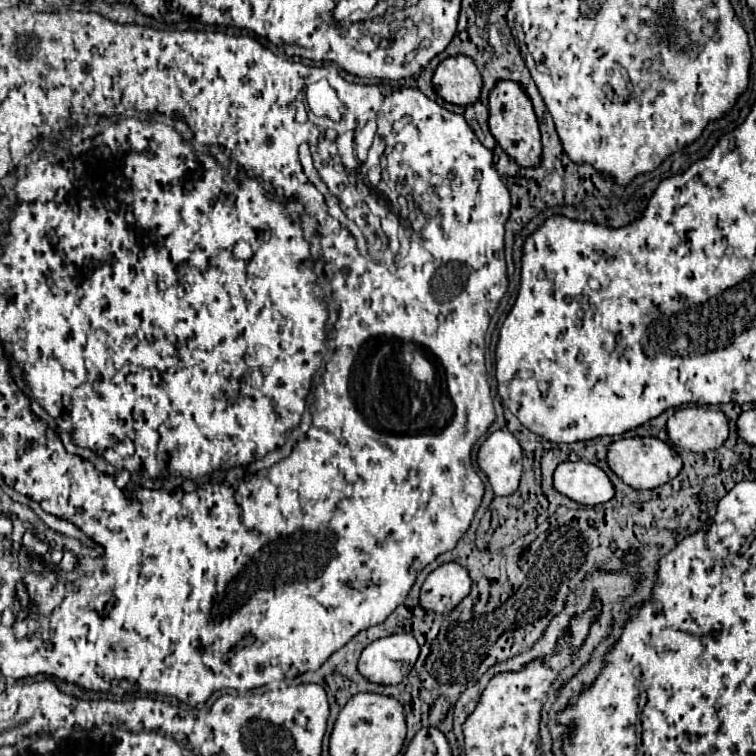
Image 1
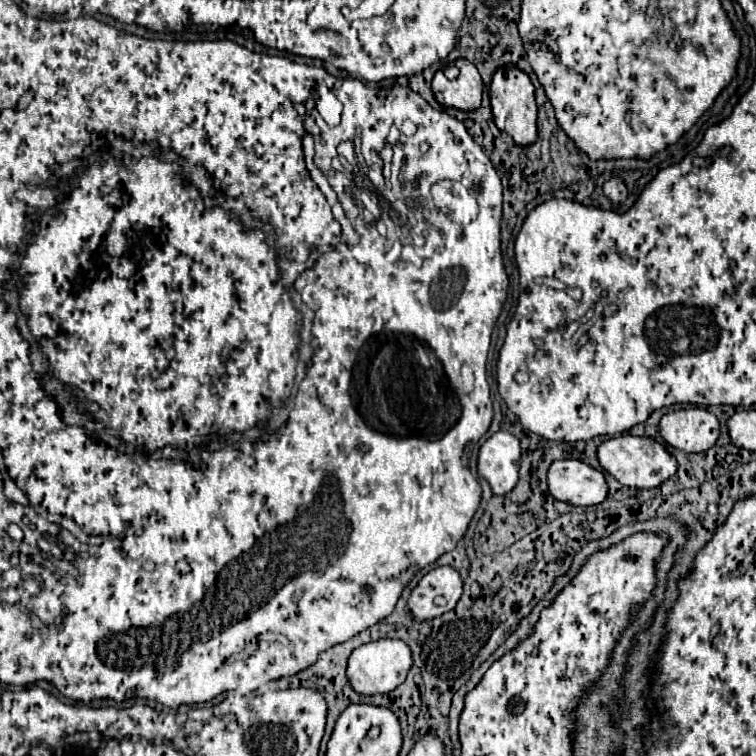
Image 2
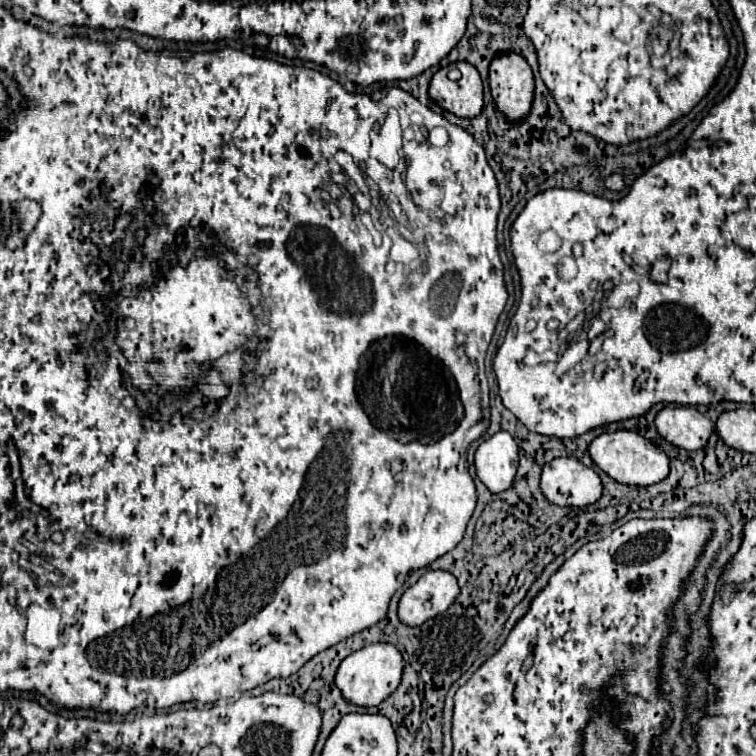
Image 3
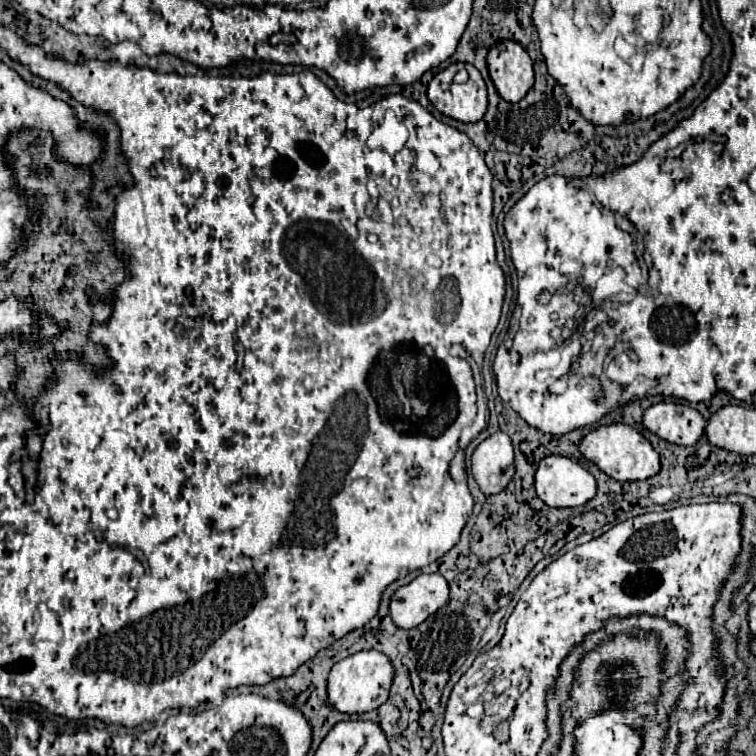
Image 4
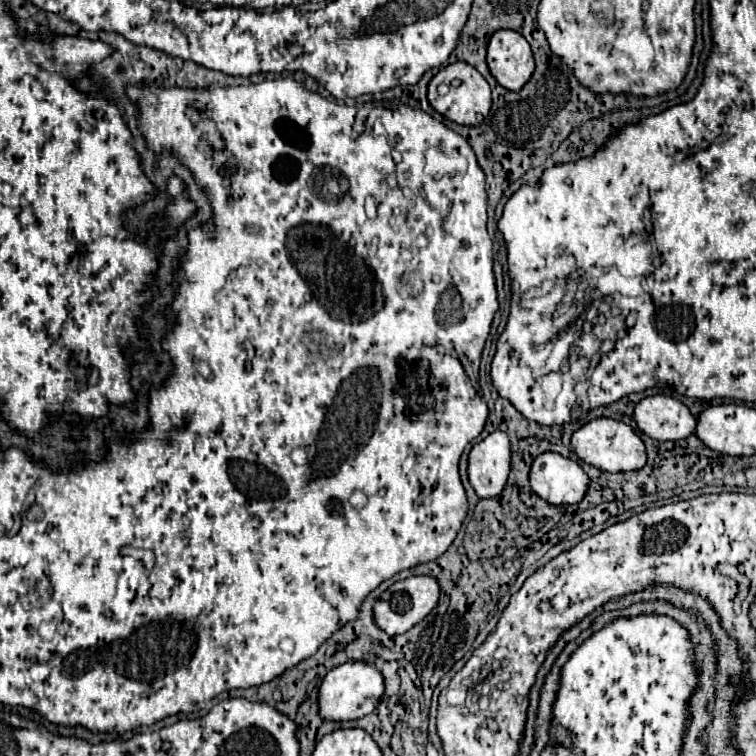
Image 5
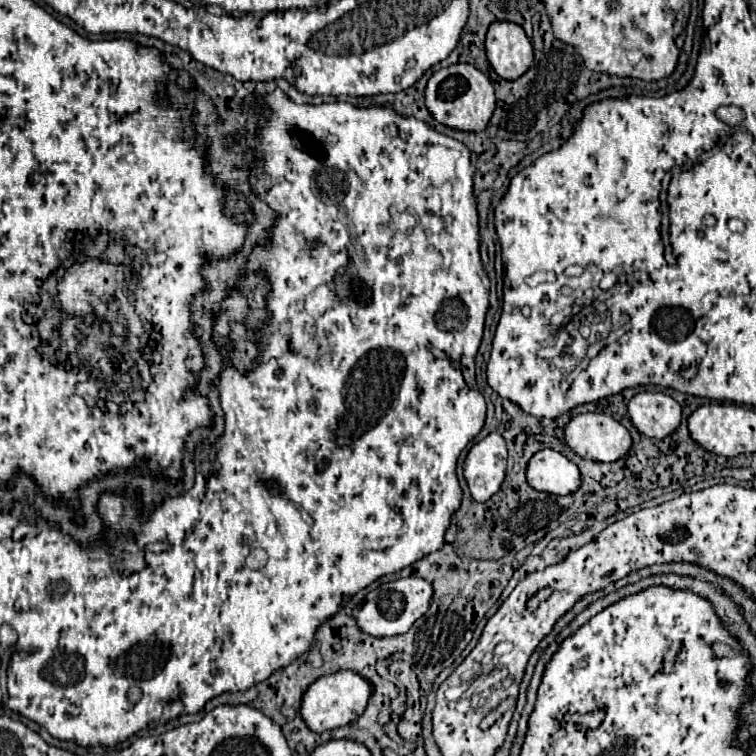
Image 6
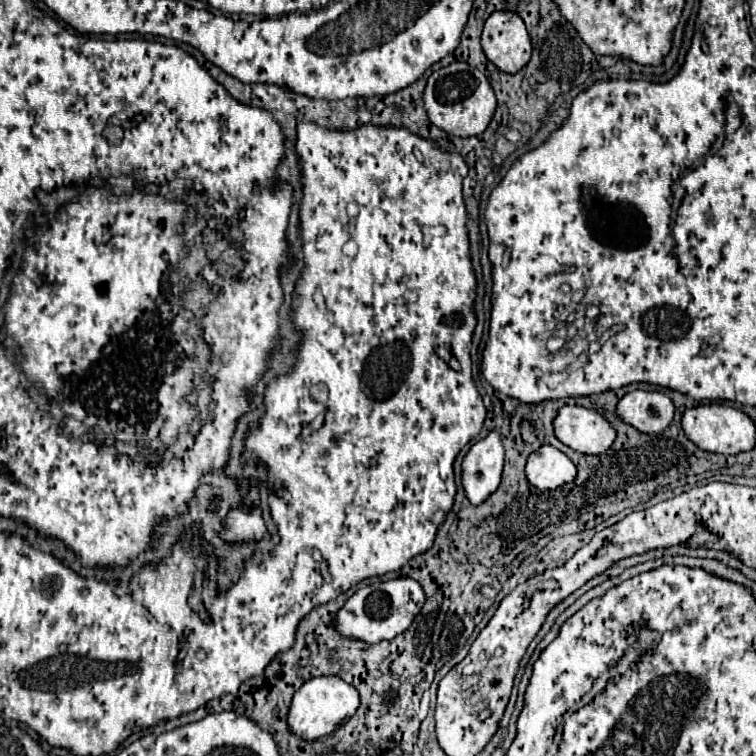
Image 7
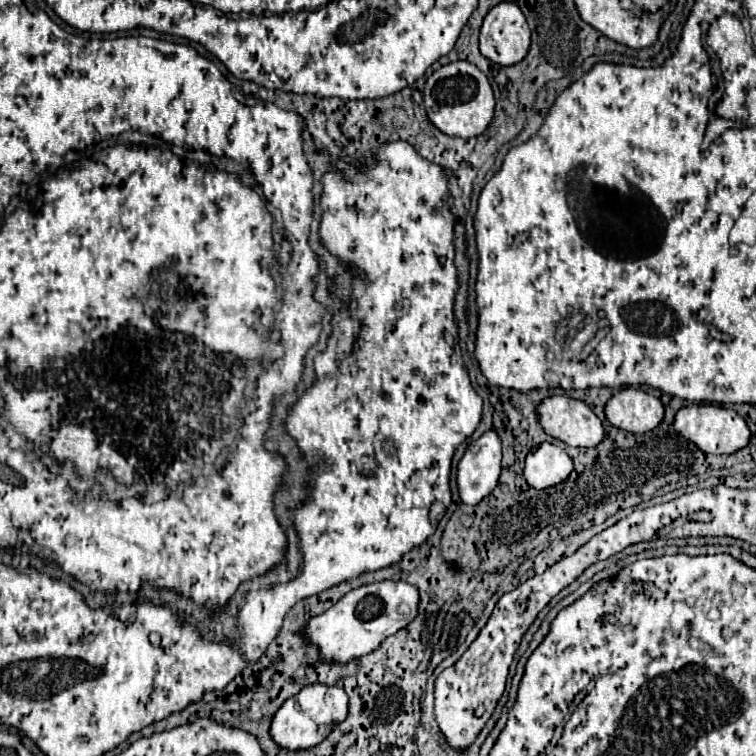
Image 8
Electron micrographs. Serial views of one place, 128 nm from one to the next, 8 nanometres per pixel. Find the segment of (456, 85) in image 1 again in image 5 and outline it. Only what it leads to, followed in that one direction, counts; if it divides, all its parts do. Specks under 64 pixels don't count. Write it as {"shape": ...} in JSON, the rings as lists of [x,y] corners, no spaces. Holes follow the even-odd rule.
{"shape":[[[454,62],[446,68],[442,68],[428,84],[428,102],[436,112],[442,112],[444,118],[456,122],[456,124],[464,124],[464,126],[478,126],[490,112],[492,106],[492,98],[490,98],[490,86],[488,82],[482,78],[482,74],[466,64],[466,62]],[[458,78],[462,80],[460,86],[452,86],[452,80]]]}

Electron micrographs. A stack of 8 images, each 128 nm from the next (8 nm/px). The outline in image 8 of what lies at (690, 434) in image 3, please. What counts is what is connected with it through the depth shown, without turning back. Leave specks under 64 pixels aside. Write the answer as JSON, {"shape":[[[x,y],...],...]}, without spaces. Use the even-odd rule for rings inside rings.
{"shape":[[[624,388],[608,400],[606,418],[612,426],[644,434],[662,422],[664,404],[660,398],[642,392],[640,388]]]}

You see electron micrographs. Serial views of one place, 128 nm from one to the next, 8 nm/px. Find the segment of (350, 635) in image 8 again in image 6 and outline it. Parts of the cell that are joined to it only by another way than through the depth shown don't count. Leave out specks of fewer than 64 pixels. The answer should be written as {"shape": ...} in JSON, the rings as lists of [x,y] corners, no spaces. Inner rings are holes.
{"shape":[[[410,576],[410,578],[398,578],[388,584],[380,584],[376,590],[372,590],[366,600],[354,610],[358,626],[370,634],[370,636],[396,636],[410,630],[410,626],[426,614],[432,600],[432,584],[424,578]]]}

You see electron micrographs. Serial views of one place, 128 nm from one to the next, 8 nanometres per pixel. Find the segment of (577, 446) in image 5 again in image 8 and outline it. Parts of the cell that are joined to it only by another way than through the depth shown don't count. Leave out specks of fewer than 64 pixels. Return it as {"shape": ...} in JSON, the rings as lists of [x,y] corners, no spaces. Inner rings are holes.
{"shape":[[[550,396],[542,400],[538,414],[546,434],[568,446],[594,448],[604,440],[600,418],[582,400],[568,396]]]}

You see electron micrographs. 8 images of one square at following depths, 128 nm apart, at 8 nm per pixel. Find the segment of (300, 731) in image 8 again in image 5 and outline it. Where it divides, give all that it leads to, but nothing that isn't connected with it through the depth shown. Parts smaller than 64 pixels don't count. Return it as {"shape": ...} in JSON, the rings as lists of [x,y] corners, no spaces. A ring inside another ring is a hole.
{"shape":[[[344,662],[336,668],[332,668],[320,686],[318,692],[318,704],[320,704],[320,714],[326,720],[356,720],[366,714],[370,714],[380,698],[384,696],[384,676],[382,672],[368,662]]]}

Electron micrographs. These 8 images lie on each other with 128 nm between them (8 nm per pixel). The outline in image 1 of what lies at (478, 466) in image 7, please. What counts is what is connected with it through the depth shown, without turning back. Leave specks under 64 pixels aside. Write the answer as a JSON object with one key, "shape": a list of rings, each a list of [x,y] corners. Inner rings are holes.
{"shape":[[[508,430],[490,434],[478,450],[478,466],[488,476],[496,496],[510,496],[518,490],[522,474],[522,448]]]}

